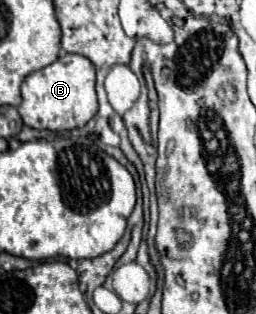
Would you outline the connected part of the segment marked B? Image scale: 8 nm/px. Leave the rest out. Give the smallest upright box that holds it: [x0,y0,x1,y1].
[18,53,98,131]

